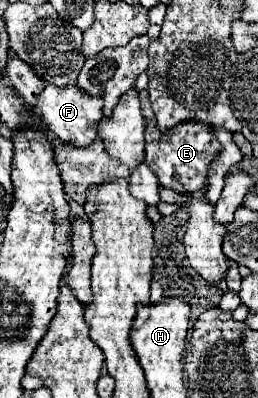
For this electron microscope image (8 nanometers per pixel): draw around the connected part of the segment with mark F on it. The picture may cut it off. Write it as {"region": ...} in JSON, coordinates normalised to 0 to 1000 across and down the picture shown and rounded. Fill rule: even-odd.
{"region":[[[182,214],[143,244],[143,279],[167,289],[198,339],[275,369],[345,369],[376,344],[376,309],[399,299],[384,244],[329,244],[298,214],[260,214],[244,224]]]}

